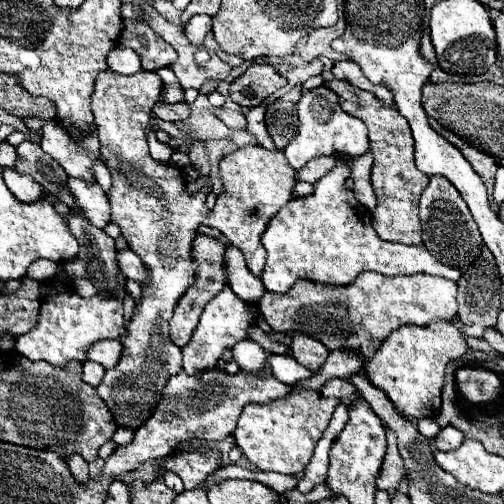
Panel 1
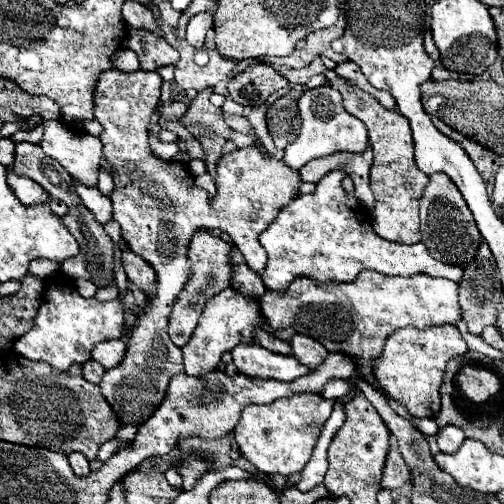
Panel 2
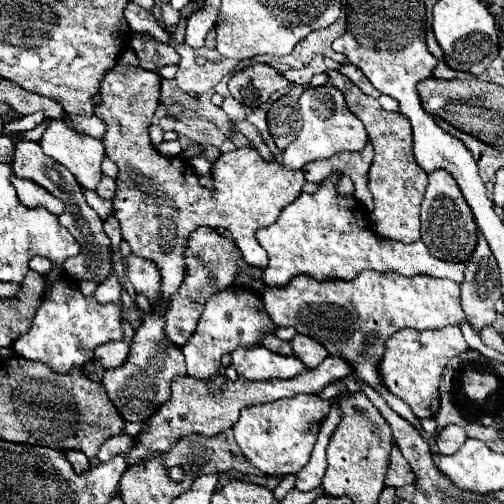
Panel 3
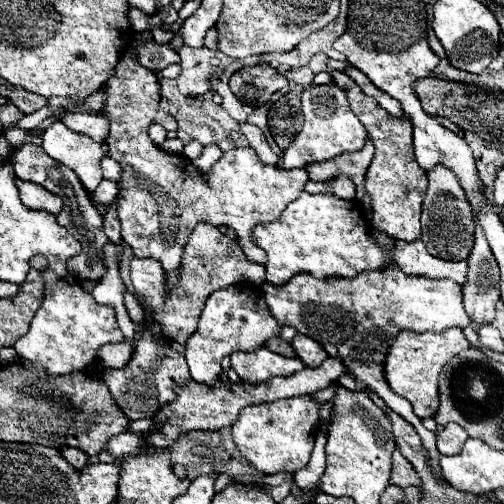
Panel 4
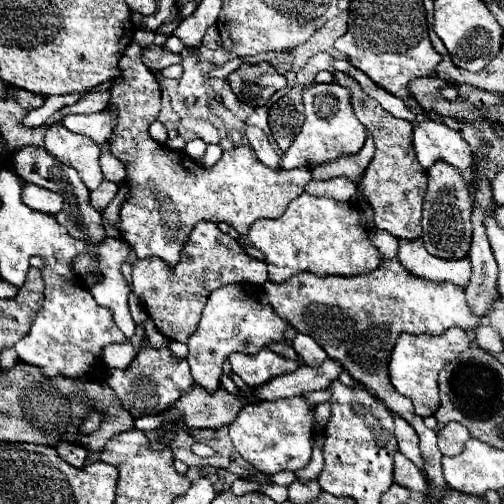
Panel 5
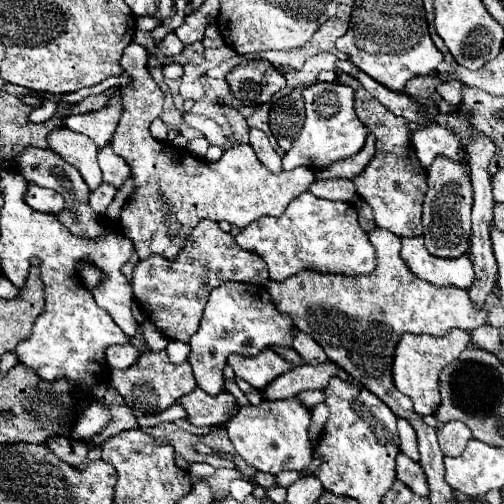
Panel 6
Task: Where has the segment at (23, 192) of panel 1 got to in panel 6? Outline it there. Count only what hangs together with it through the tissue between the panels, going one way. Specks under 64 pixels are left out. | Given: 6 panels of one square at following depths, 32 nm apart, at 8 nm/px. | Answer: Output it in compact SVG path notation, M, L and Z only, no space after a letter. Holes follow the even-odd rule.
M36 184L28 186L28 196L26 202L30 208L38 210L38 212L48 212L48 214L58 214L64 210L64 198L58 192L52 190L44 190Z

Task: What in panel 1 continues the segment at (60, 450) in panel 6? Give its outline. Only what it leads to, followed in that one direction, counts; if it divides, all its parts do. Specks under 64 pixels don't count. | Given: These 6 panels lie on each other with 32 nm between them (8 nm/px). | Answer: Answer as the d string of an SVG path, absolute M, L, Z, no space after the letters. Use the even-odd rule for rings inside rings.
M72 454L68 458L68 466L72 470L72 476L76 476L76 480L88 480L88 462L80 454Z

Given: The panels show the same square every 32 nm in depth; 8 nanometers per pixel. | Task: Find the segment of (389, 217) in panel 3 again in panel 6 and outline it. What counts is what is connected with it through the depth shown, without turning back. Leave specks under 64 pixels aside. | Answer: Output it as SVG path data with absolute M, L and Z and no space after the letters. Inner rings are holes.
M338 72L338 80L350 88L354 88L354 108L362 124L370 128L376 136L376 154L370 164L352 178L356 192L362 200L366 200L374 210L374 220L378 228L390 230L396 236L420 236L422 234L422 202L426 196L426 168L416 160L416 152L410 144L408 120L402 116L394 116L392 112L372 98L362 84L354 76Z

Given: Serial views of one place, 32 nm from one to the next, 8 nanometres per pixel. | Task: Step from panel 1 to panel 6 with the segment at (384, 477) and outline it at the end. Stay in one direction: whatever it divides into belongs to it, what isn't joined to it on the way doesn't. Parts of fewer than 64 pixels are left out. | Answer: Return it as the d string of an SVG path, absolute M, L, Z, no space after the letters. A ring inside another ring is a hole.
M400 454L396 458L396 478L402 480L404 484L408 484L412 488L414 494L418 494L420 498L428 498L428 482L424 476L424 470L420 468L418 462L410 460L408 456Z

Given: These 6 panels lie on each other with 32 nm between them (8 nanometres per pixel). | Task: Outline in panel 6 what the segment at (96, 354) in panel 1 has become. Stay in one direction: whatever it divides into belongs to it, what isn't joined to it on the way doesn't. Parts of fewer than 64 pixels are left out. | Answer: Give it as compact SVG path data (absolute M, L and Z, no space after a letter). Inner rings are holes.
M122 344L122 346L112 346L108 348L108 364L110 368L118 368L118 370L124 370L124 368L130 368L138 362L140 358L140 350L132 344Z

